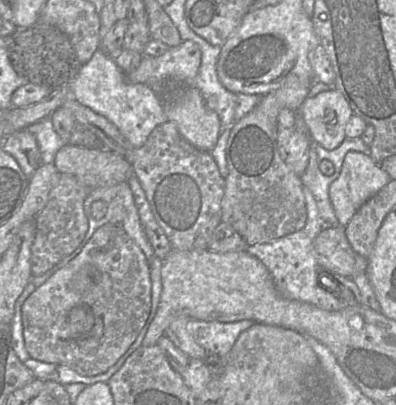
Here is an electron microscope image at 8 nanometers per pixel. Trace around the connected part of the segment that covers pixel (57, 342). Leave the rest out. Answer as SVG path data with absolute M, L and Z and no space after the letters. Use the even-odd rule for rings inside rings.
M109 222L100 226L81 251L36 287L23 303L25 348L35 360L95 376L105 372L128 350L145 324L150 308L148 259L121 223ZM79 305L87 305L95 316L93 329L85 339L74 339L69 334L68 313Z

